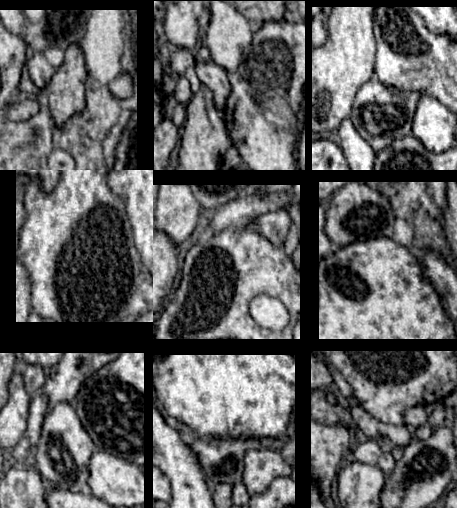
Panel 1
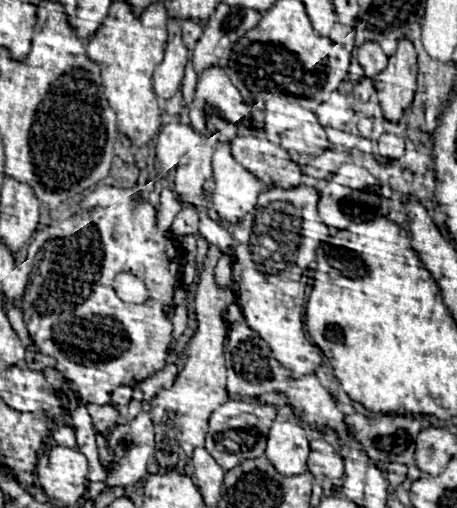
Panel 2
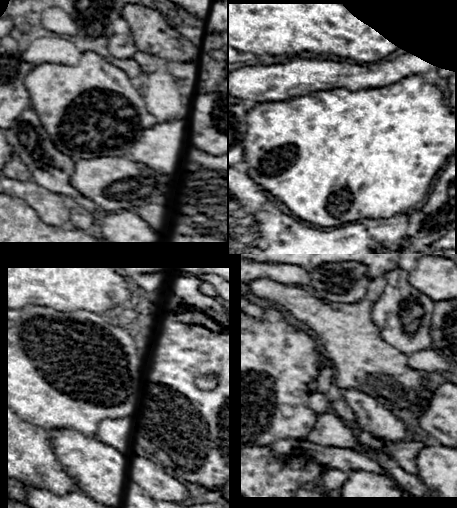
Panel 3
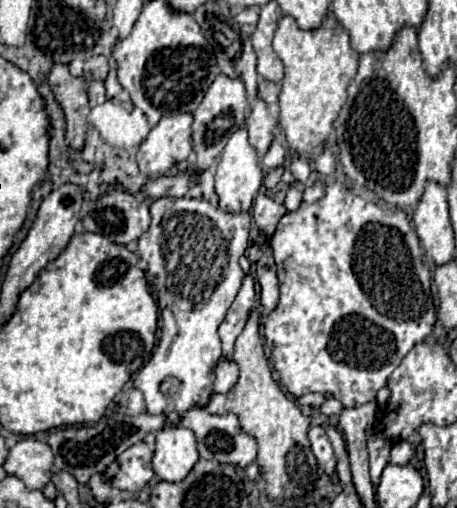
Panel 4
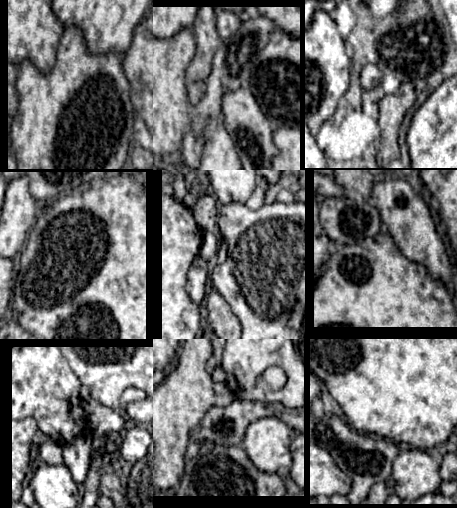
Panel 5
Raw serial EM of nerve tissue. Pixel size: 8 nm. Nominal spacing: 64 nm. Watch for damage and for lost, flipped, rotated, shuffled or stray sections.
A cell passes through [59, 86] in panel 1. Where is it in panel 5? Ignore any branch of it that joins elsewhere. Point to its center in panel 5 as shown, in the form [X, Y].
[393, 109]

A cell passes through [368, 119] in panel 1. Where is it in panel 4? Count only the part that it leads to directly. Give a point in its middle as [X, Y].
[219, 438]

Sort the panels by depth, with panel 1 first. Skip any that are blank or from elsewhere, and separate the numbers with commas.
1, 2, 3, 4, 5

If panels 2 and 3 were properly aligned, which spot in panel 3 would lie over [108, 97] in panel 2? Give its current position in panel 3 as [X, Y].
[57, 303]

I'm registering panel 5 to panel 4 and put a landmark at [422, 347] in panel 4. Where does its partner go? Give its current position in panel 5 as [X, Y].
[21, 334]

